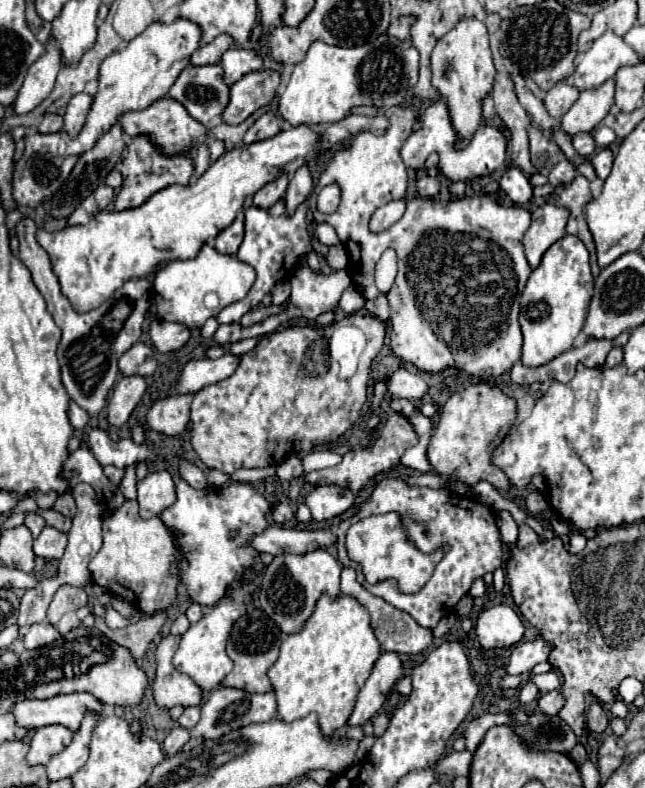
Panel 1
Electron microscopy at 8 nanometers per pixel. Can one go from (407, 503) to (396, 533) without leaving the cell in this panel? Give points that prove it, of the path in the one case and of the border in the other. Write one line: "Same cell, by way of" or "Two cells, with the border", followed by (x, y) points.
Two cells, with the border (432, 551), (430, 553), (422, 552), (408, 538), (408, 531), (402, 522), (400, 513), (390, 512), (370, 516), (361, 519), (359, 522)

